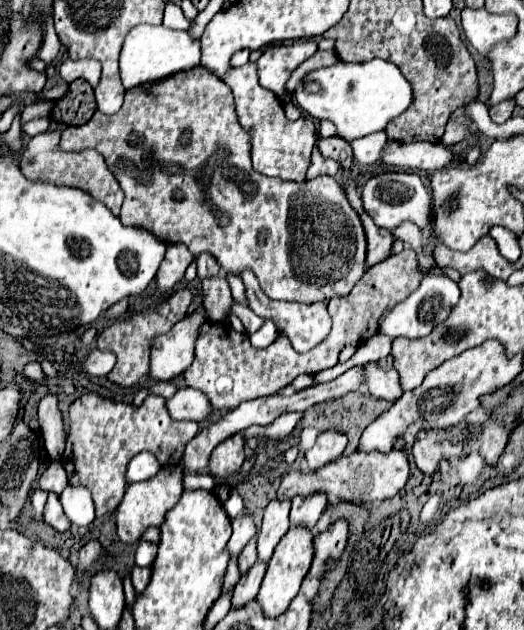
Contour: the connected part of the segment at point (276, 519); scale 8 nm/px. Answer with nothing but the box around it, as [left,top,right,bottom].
[256,500,290,562]

